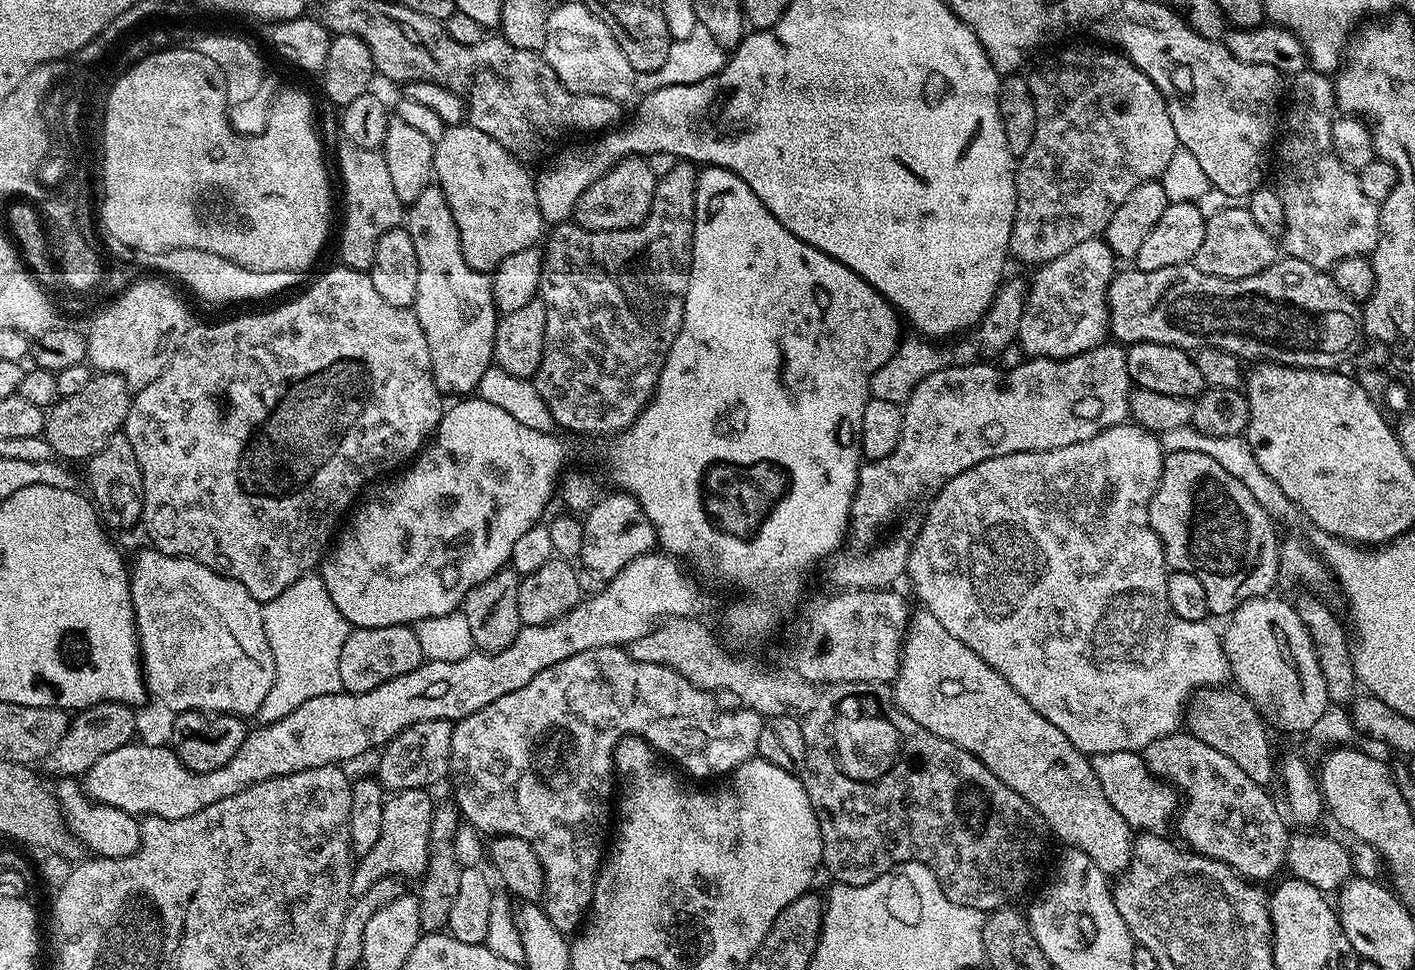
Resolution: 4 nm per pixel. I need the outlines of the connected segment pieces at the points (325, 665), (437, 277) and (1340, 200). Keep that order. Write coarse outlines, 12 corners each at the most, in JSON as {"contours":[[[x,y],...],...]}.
{"contours":[[[323,575],[263,605],[274,686],[260,724],[341,691],[350,625]],[[440,187],[407,209],[414,311],[445,397],[494,364],[489,273],[466,262]],[[1297,72],[1274,152],[1282,248],[1367,257],[1380,210],[1332,149],[1333,81]]]}

